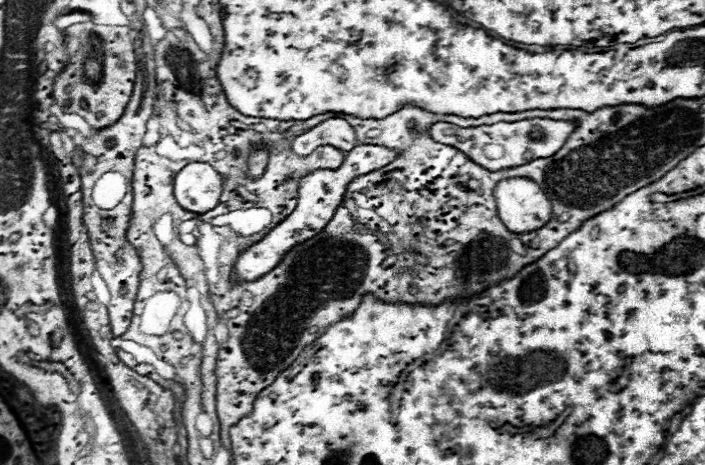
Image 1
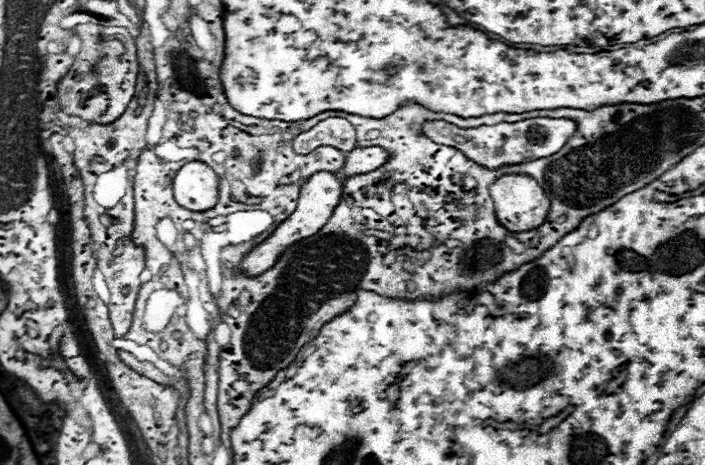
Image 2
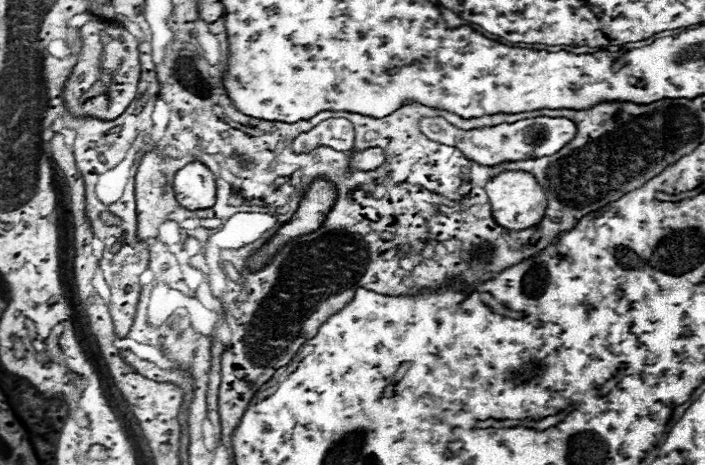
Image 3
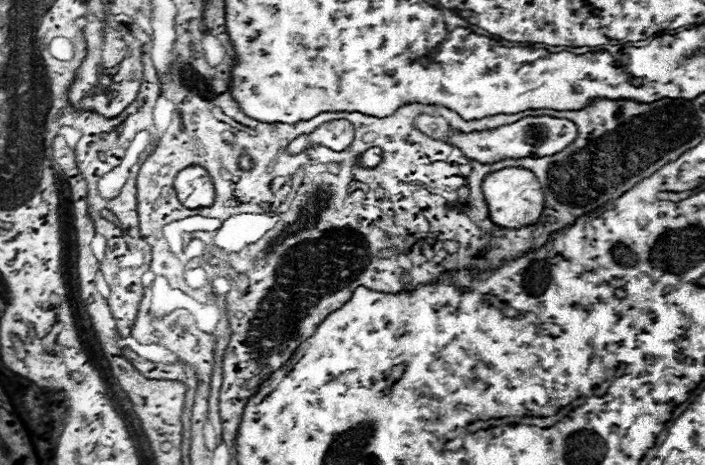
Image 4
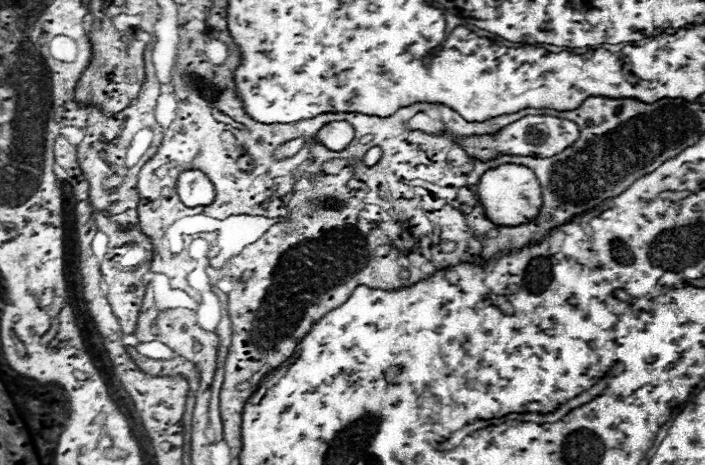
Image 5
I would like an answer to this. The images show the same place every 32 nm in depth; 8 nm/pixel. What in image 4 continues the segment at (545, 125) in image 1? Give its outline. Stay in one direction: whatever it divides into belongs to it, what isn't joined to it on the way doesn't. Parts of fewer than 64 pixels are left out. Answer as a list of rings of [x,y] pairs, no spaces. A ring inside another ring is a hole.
[[[420,114],[414,120],[414,126],[422,130],[424,134],[432,138],[442,138],[454,146],[458,146],[468,158],[478,160],[482,164],[496,162],[502,158],[542,158],[542,156],[554,156],[562,152],[568,144],[572,144],[578,138],[578,128],[572,120],[566,118],[552,118],[552,116],[526,116],[514,124],[500,126],[496,130],[486,130],[486,132],[470,132],[470,134],[460,134],[450,130],[446,120],[442,118],[432,118],[428,114]]]

